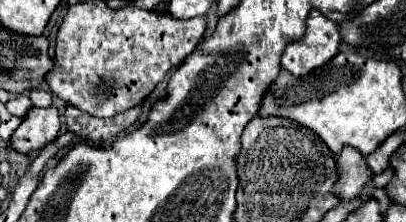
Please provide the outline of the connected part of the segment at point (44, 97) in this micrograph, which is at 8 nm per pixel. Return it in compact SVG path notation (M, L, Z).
M33 89L33 91L29 93L29 99L31 99L31 103L33 103L35 107L47 107L47 105L53 103L51 91L43 91L43 89Z

